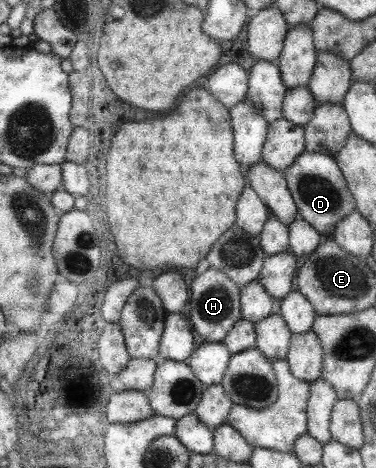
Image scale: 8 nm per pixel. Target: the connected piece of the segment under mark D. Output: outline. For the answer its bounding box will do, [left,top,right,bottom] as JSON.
[284,151,357,234]

